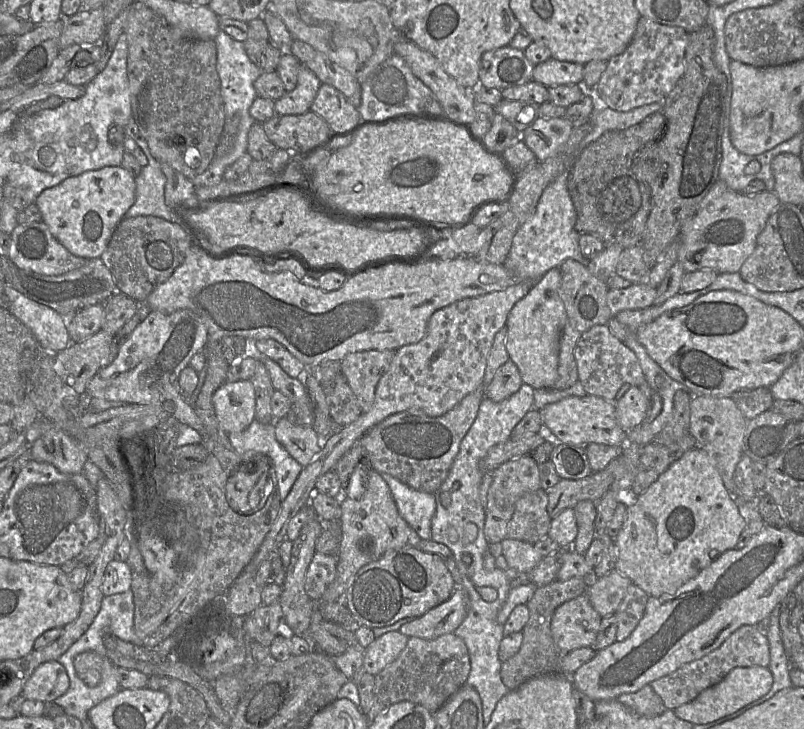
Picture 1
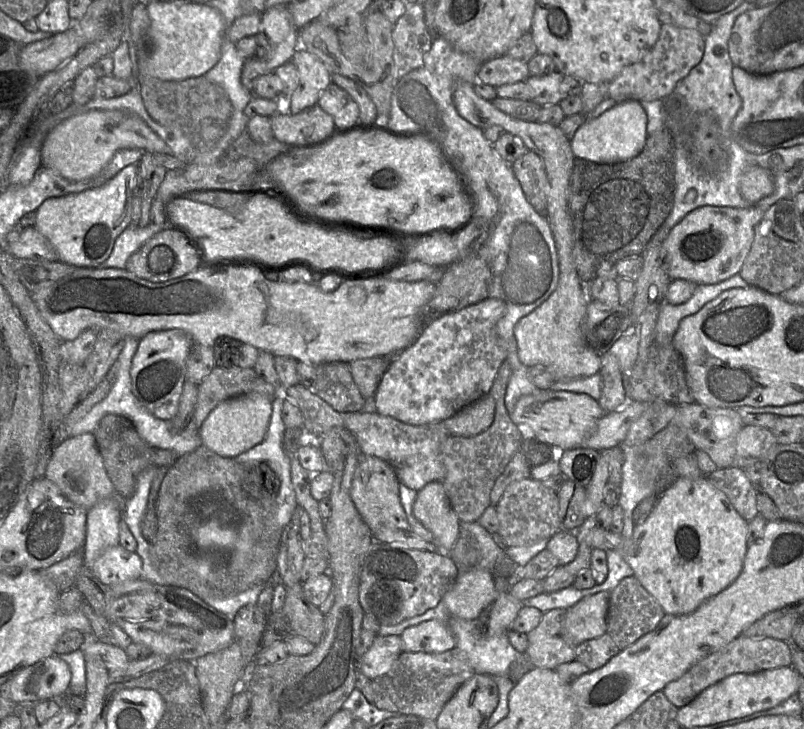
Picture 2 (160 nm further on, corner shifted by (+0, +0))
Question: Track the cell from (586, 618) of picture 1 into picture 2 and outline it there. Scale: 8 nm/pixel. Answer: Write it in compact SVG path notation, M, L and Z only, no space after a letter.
M567 609L545 612L538 626L527 634L525 654L536 668L555 670L560 664L576 659L576 647L565 642L561 635L562 621Z

